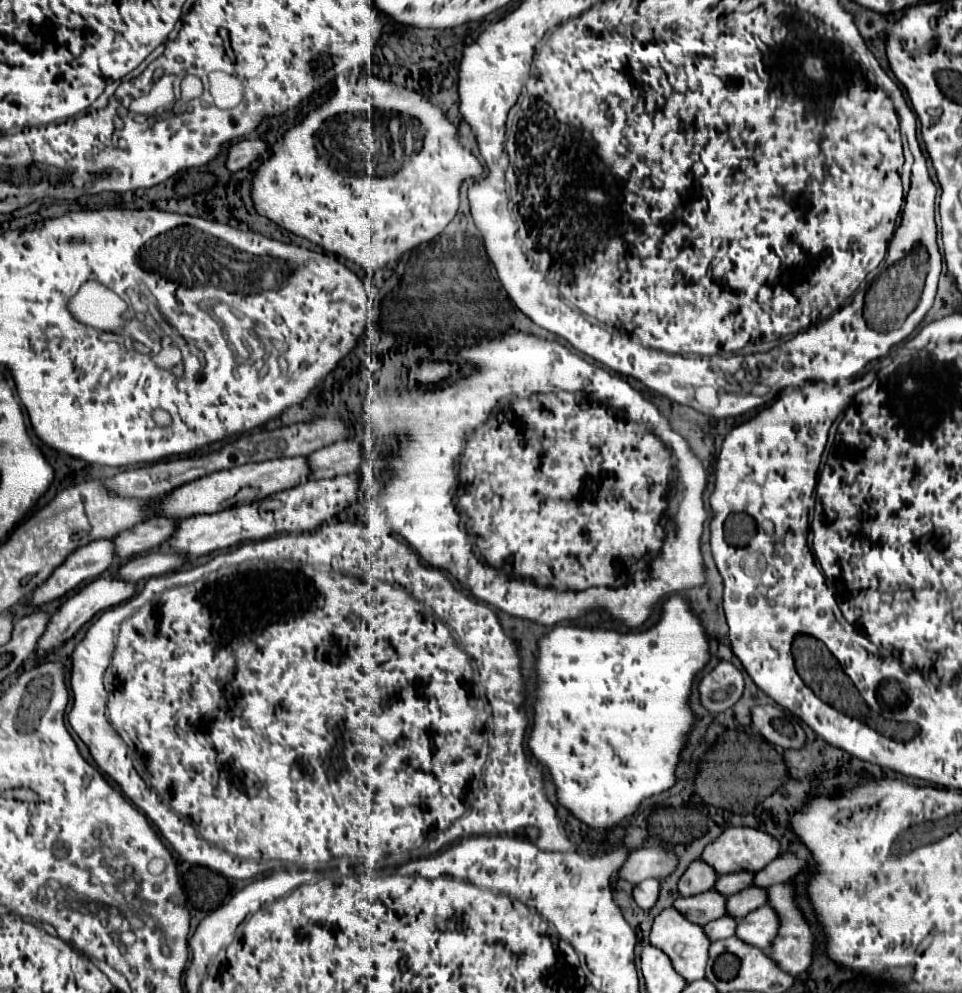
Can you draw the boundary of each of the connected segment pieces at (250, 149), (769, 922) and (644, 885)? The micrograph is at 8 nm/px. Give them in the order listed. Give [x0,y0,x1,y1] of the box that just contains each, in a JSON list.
[[226,140,268,172],[738,906,780,950],[634,880,660,910]]

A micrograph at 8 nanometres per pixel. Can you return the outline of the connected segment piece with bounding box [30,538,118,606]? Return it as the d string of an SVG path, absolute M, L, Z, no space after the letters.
M98 538L82 546L78 552L66 558L60 570L54 572L52 578L40 586L40 590L36 590L30 596L30 602L34 606L44 606L54 598L62 598L68 590L72 590L80 582L94 580L100 574L104 574L114 564L116 558L118 558L116 546L110 538Z

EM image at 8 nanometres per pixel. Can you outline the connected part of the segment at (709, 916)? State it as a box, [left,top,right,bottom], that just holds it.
[674,890,726,926]

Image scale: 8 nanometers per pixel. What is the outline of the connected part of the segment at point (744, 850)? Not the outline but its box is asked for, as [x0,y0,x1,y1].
[702,826,780,874]

